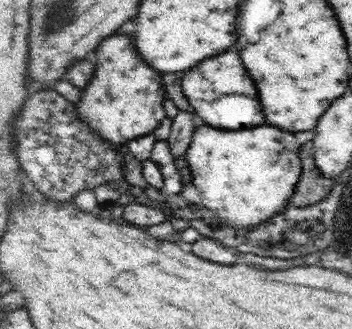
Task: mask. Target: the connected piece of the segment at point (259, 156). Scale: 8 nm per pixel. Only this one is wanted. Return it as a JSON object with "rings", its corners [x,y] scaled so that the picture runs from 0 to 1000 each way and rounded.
{"rings":[[[577,377],[548,392],[537,453],[528,459],[531,495],[548,529],[554,565],[577,629],[608,641],[628,672],[668,696],[713,696],[776,653],[798,647],[821,623],[838,562],[855,532],[852,441],[838,432],[838,404],[793,386],[719,386],[685,398],[634,398]]]}

